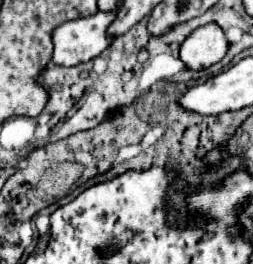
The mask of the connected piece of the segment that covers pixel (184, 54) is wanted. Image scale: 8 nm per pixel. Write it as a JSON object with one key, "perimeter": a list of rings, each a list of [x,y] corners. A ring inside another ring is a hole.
{"perimeter":[[[208,23],[186,37],[178,57],[184,61],[188,69],[200,71],[218,63],[226,55],[226,51],[228,41],[224,37],[224,31],[216,27],[216,23]]]}

